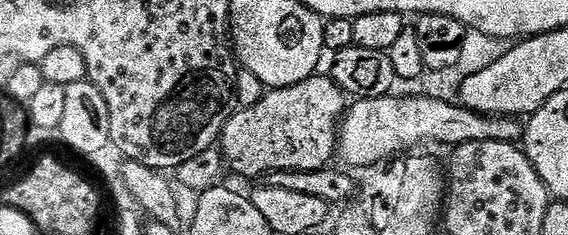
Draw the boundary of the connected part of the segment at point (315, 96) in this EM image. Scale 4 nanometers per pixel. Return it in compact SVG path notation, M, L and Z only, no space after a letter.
M317 74L294 86L265 91L262 102L249 108L233 111L220 134L218 147L224 153L224 162L240 176L267 178L272 172L309 172L322 170L333 163L338 152L340 125L350 107L349 97L328 74Z

